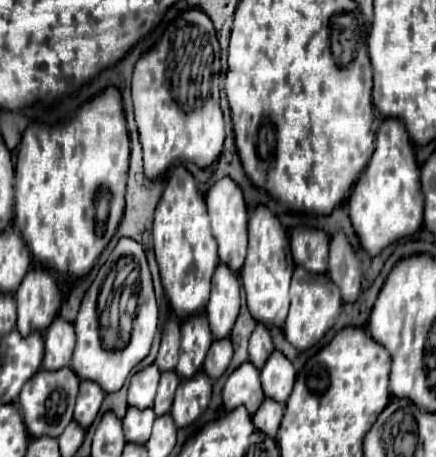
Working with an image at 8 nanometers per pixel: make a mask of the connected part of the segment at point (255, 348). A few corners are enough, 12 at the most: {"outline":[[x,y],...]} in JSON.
{"outline":[[256,323],[250,335],[250,361],[262,369],[274,351],[270,331]]}

